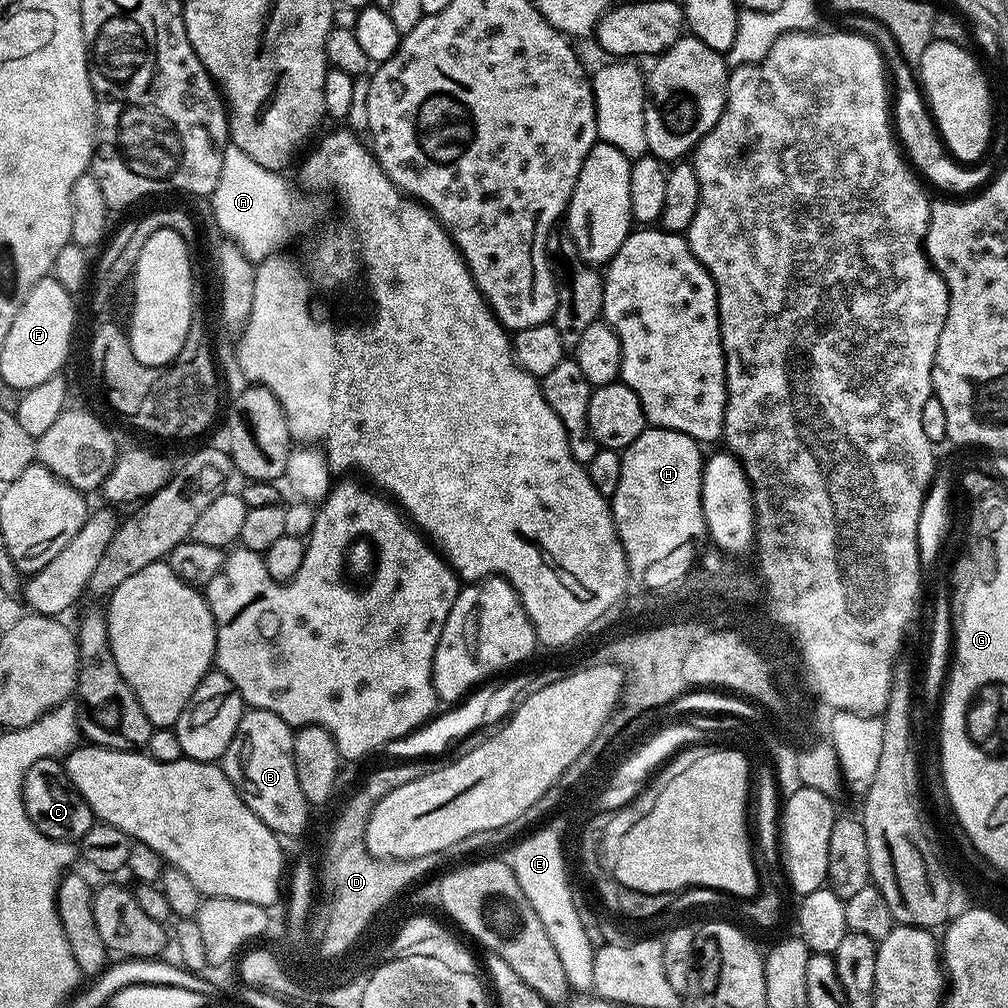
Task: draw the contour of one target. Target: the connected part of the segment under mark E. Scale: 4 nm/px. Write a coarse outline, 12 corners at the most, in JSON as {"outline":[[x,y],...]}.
{"outline":[[525,835],[510,863],[558,950],[569,989],[594,986],[560,836]]}

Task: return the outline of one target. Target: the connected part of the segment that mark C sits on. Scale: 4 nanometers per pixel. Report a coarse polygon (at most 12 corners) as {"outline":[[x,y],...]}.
{"outline":[[59,759],[34,762],[20,793],[46,838],[78,842],[94,823]]}

